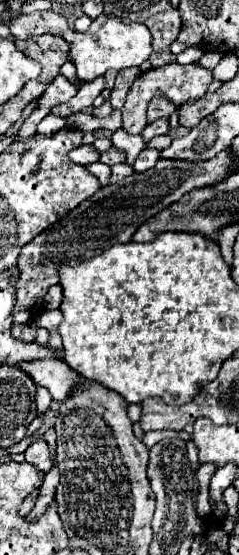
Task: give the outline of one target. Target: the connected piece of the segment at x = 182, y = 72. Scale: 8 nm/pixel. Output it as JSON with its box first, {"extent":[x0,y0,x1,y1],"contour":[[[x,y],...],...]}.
{"extent":[121,63,213,135],"contour":[[[169,63],[167,67],[155,67],[155,69],[149,69],[149,71],[141,73],[141,77],[135,79],[135,85],[131,85],[131,89],[127,93],[127,101],[125,101],[123,109],[121,109],[123,129],[127,133],[133,133],[133,135],[143,131],[143,127],[147,125],[145,111],[147,111],[147,105],[149,105],[149,101],[153,97],[157,97],[157,95],[165,97],[165,99],[169,99],[179,109],[183,103],[187,103],[191,99],[203,97],[207,93],[207,87],[211,85],[211,81],[213,81],[211,69],[205,69],[199,63],[189,63],[189,65]]]}

